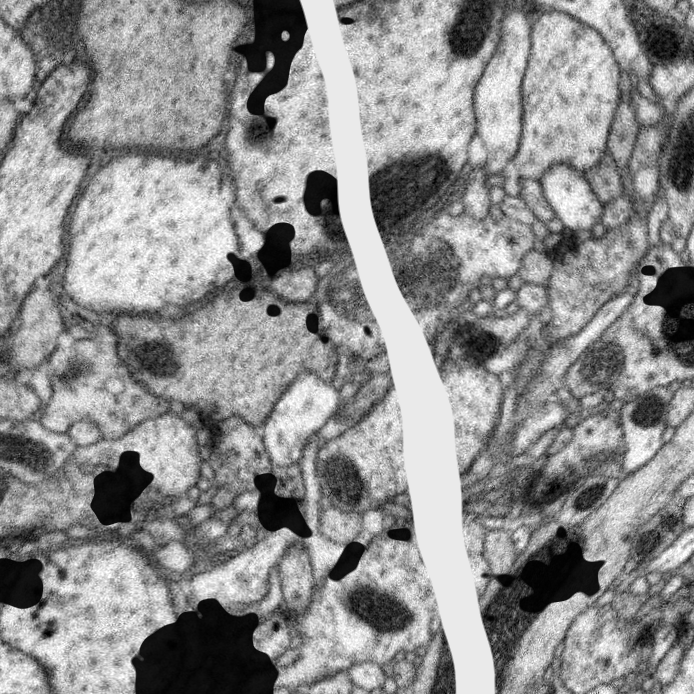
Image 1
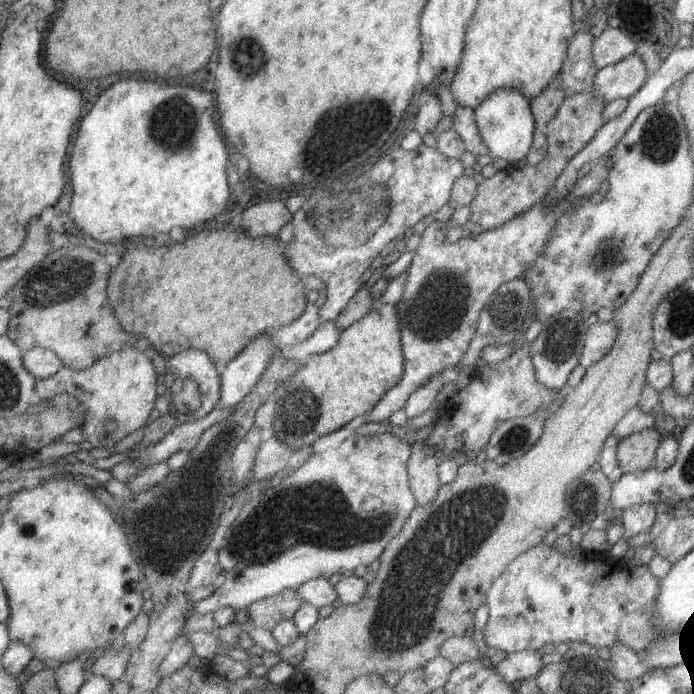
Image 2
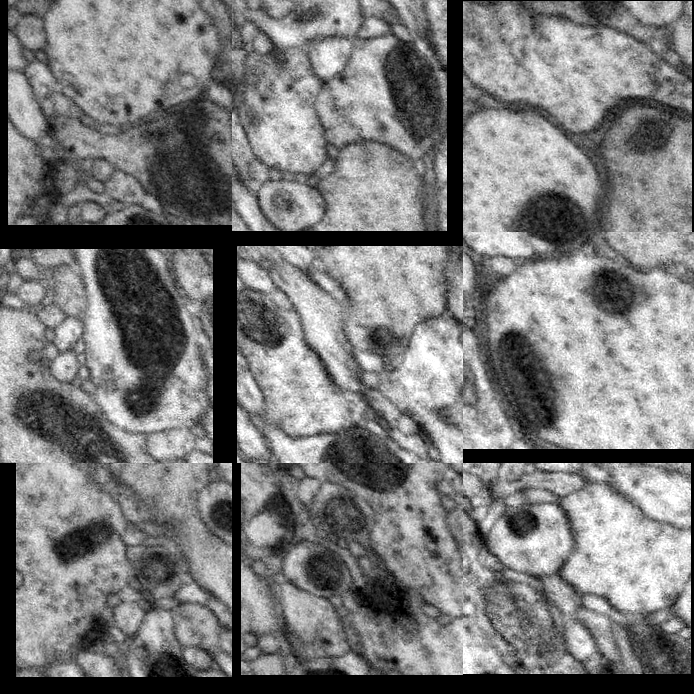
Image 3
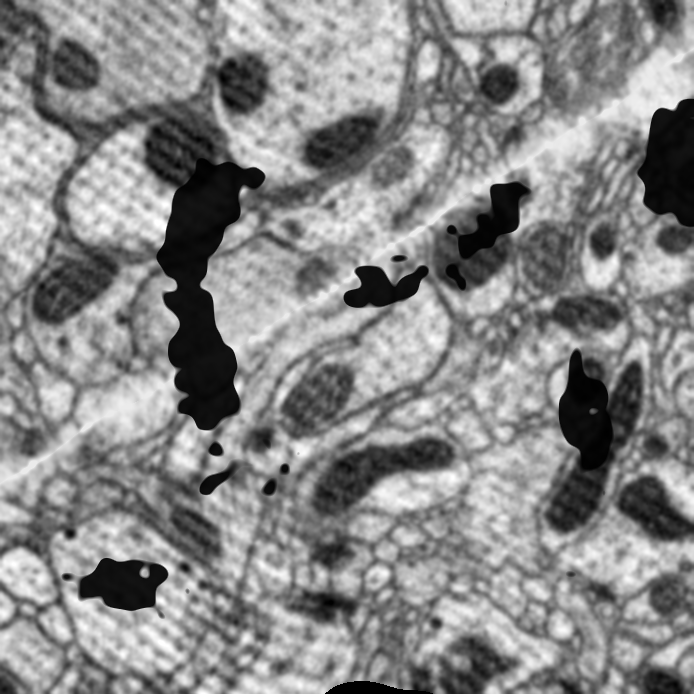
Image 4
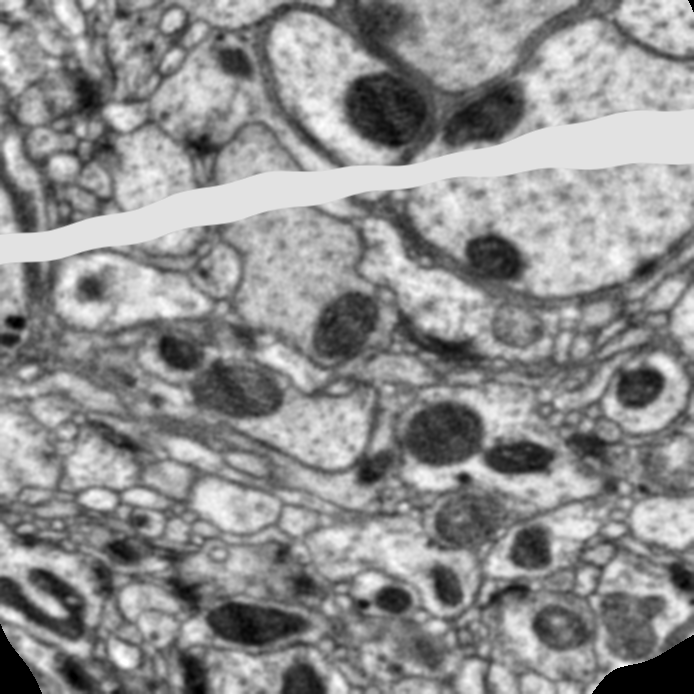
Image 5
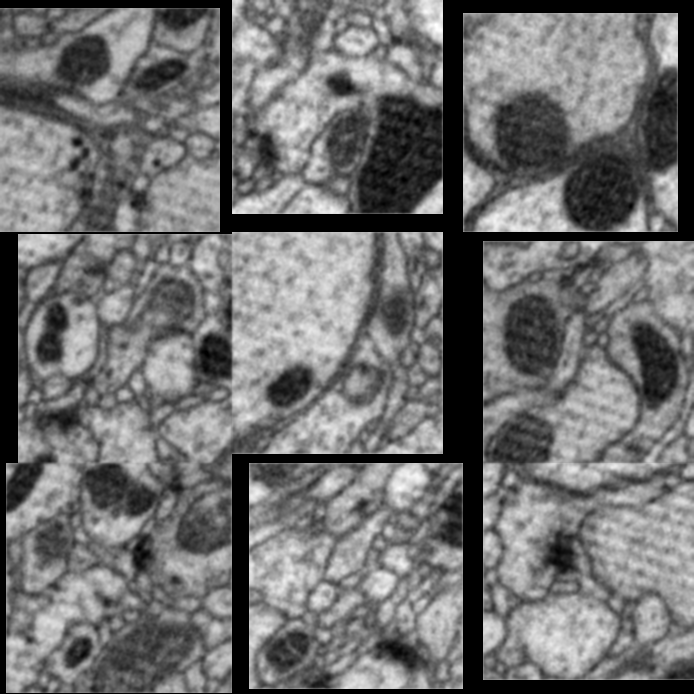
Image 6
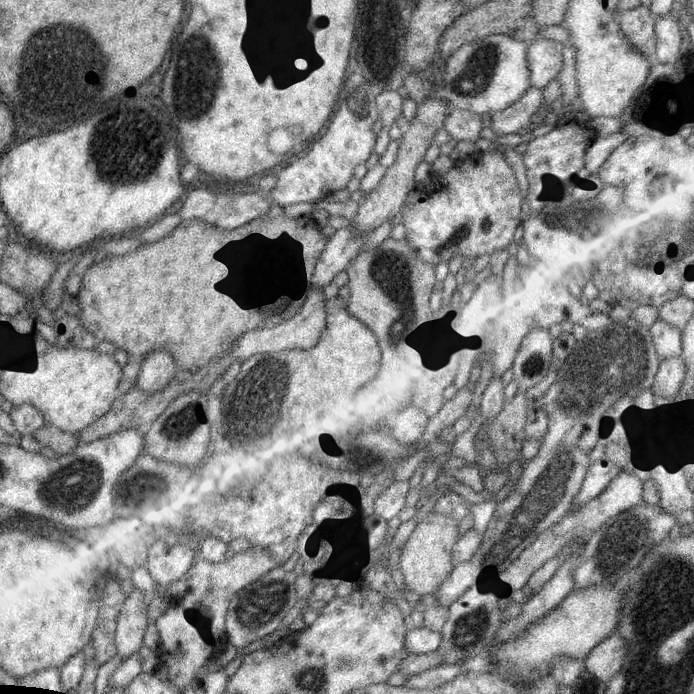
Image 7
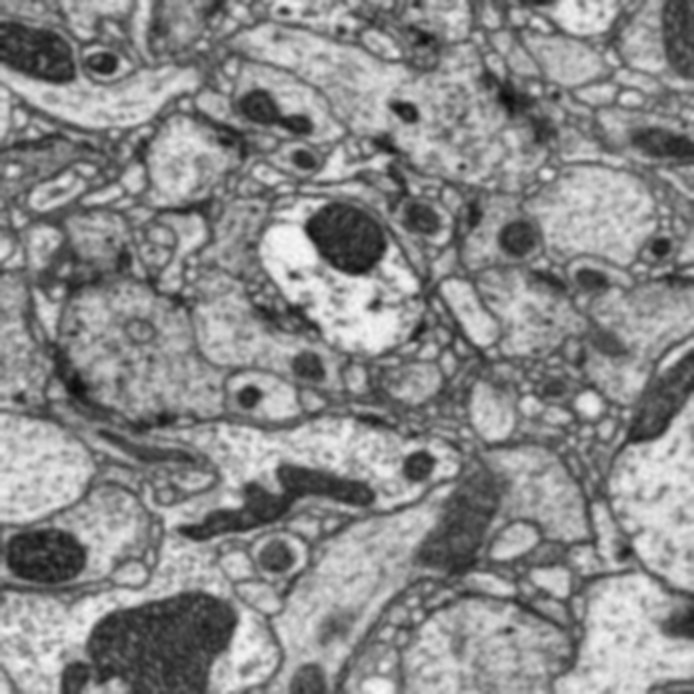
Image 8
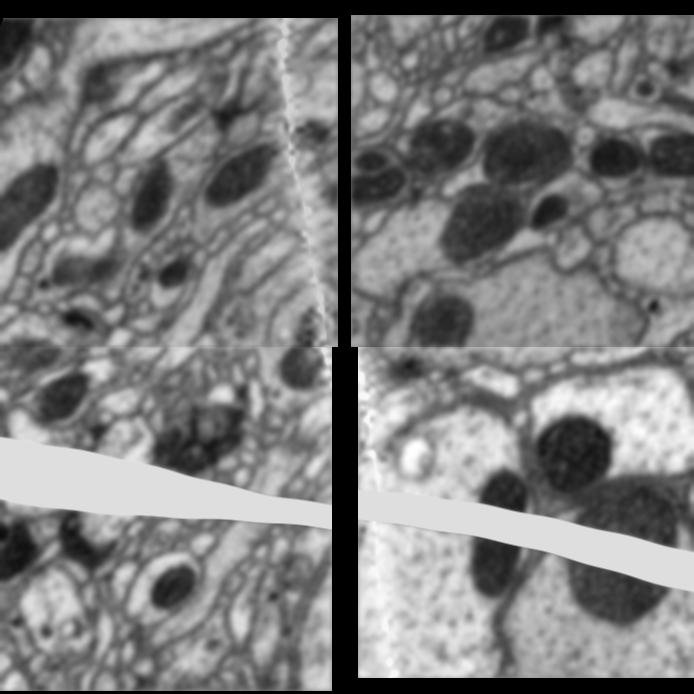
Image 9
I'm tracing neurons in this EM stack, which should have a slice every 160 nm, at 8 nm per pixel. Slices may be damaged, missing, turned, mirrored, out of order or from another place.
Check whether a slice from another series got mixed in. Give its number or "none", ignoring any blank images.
8

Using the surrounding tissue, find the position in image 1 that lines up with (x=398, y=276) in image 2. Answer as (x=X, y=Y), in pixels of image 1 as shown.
(x=472, y=340)

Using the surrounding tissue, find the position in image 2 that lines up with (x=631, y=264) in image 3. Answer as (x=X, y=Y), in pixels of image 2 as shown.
(x=214, y=56)

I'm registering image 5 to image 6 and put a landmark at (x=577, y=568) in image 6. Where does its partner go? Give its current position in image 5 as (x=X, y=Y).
(x=202, y=147)

